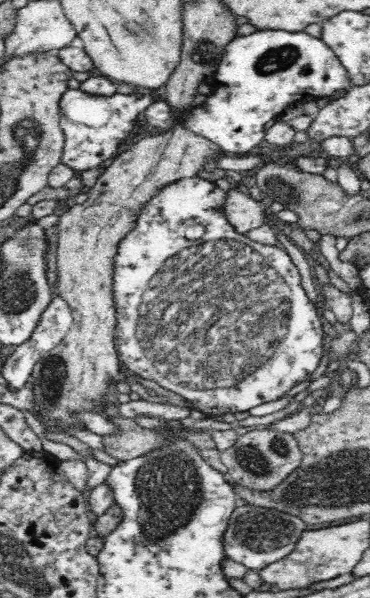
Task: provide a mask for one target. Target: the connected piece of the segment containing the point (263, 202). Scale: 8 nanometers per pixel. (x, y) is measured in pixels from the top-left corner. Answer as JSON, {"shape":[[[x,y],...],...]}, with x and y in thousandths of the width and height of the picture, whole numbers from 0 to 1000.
{"shape":[[[627,309],[611,324],[608,338],[611,365],[649,391],[719,375],[714,365],[727,355],[727,336],[719,331],[678,331]]]}

